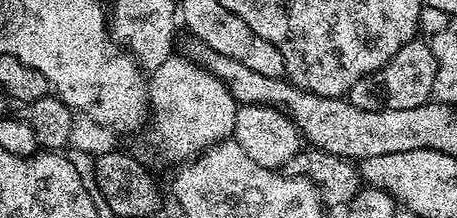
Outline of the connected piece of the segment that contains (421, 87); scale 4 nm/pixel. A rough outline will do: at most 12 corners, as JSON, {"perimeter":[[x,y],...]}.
{"perimeter":[[426,41],[403,45],[347,95],[357,108],[432,101],[439,66]]}

